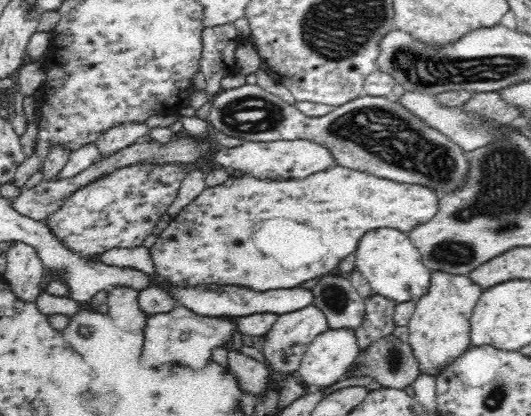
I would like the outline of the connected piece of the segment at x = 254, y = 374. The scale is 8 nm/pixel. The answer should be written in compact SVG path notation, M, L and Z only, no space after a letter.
M245 350L228 351L227 368L229 374L233 374L237 378L239 388L249 395L264 395L267 391L267 383L271 381L269 376L269 369L261 364L261 362L254 361L251 354Z

